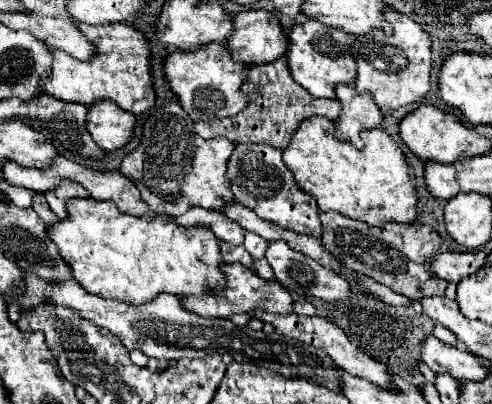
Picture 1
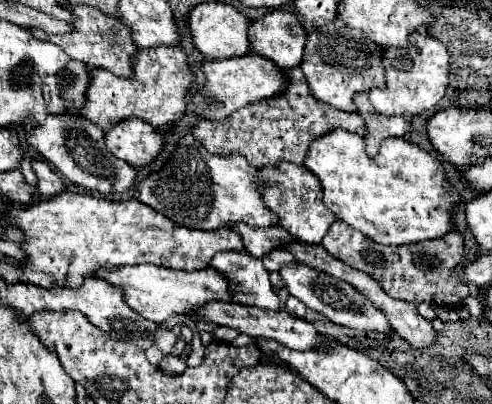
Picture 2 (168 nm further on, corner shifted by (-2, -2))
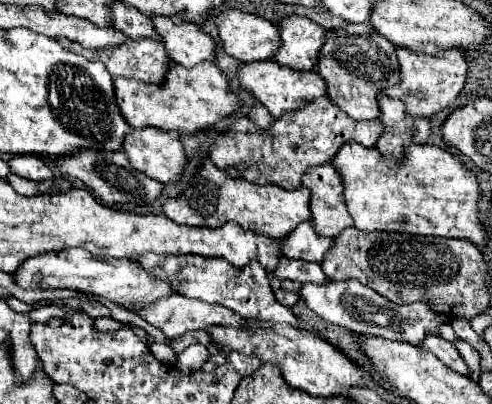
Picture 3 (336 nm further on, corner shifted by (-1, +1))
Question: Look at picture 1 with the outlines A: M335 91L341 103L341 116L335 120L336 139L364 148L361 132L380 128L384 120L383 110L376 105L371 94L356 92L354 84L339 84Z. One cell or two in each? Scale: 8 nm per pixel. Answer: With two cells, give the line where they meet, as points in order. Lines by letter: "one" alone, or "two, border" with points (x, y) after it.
A: one

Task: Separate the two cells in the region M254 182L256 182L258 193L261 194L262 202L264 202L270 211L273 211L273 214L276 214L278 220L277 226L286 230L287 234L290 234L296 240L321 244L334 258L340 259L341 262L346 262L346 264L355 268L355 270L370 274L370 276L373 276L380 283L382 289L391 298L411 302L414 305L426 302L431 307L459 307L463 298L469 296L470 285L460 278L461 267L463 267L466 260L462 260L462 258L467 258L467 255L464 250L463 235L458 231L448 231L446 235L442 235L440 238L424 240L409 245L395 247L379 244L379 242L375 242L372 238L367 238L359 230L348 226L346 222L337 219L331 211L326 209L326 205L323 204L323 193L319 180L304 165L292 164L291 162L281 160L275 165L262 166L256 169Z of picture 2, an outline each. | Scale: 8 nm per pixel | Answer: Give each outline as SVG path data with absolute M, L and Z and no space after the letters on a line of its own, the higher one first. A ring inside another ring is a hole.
M281 160L275 165L256 169L255 179L262 202L277 216L277 226L286 230L296 240L321 244L331 223L337 217L323 204L322 187L319 180L304 165Z
M337 219L331 223L321 243L328 253L355 270L370 274L391 298L418 305L426 302L431 307L461 306L463 298L469 296L470 285L460 278L461 267L467 258L463 235L448 231L440 238L424 240L414 244L391 246L379 244L372 238Z

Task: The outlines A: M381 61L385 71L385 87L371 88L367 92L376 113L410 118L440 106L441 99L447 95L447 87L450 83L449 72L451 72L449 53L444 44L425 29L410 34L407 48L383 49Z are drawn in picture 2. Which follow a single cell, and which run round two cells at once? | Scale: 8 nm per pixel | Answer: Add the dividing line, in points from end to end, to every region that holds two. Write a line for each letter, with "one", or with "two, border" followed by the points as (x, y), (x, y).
A: one

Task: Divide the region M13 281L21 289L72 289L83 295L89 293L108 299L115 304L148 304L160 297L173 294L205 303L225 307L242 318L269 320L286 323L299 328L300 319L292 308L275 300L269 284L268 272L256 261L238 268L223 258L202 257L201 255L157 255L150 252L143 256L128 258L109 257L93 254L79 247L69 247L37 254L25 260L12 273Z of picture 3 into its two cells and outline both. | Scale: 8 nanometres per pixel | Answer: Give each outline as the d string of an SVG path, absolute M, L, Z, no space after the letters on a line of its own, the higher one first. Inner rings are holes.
M69 247L37 254L25 260L12 273L13 281L21 289L72 289L83 295L89 293L108 299L115 304L148 304L160 297L173 295L171 285L161 278L154 278L129 258L116 258L93 254L79 247Z
M150 252L143 256L131 256L129 260L140 264L154 278L161 278L171 285L174 294L190 299L199 299L205 303L225 307L242 318L269 320L274 323L286 323L299 328L300 319L293 314L292 308L285 307L275 300L274 291L269 284L268 272L256 261L238 268L223 258L202 257L201 255L157 255Z

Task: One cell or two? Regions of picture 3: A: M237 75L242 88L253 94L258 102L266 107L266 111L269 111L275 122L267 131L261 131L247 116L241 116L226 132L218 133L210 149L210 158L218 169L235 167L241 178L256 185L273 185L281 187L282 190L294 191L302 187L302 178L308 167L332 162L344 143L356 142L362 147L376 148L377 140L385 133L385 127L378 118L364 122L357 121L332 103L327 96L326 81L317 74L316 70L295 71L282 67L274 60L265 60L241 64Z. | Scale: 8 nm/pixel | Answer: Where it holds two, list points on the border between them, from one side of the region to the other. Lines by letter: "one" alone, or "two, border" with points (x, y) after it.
A: two, border (326, 96), (324, 95), (308, 102), (298, 110), (288, 111), (275, 120)

